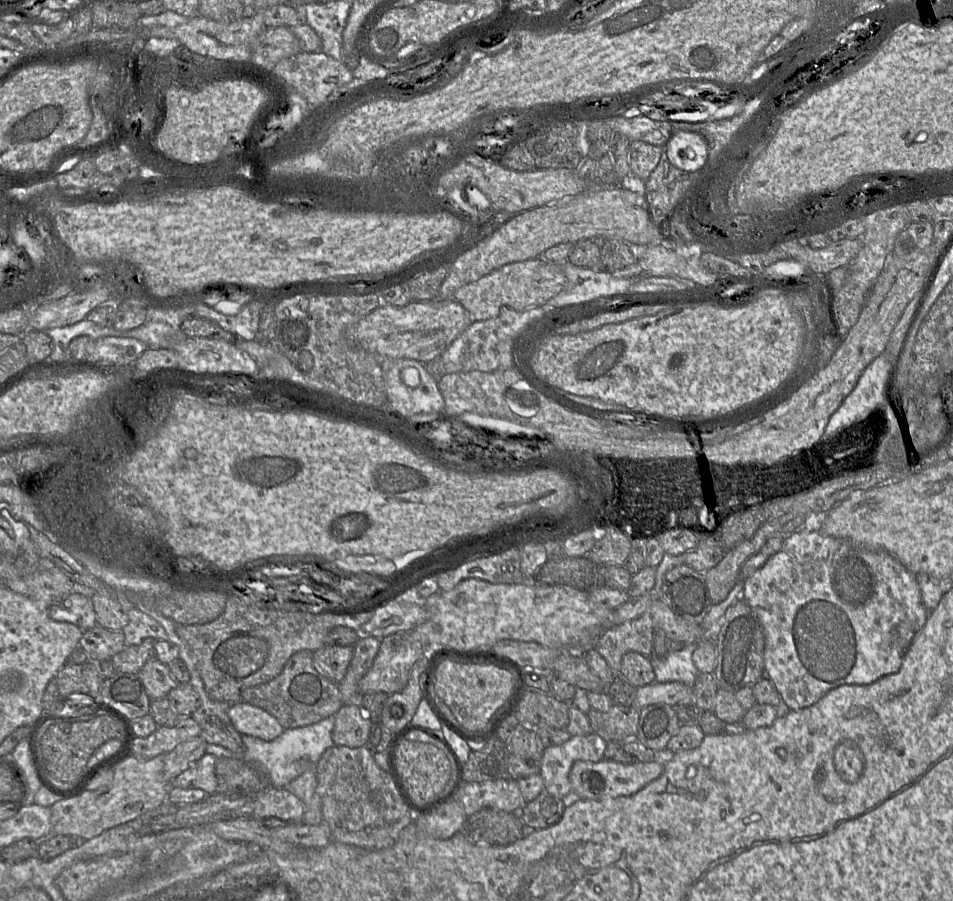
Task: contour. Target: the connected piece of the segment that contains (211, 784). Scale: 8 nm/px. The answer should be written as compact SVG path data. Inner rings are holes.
M205 753L198 761L180 773L171 782L171 787L183 789L202 789L207 795L218 792L215 775L217 758Z

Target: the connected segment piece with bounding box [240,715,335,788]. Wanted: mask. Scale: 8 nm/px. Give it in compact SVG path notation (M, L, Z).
M331 715L308 726L285 729L279 737L272 741L243 734L241 740L245 746L245 751L243 757L240 758L259 771L266 781L266 785L286 788L307 767L314 766L324 751L335 745L332 739L334 724L335 716Z

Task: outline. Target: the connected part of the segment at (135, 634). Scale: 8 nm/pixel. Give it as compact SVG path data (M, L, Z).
M137 608L127 610L128 623L122 629L125 636L125 647L140 644L146 638L169 640L162 625Z

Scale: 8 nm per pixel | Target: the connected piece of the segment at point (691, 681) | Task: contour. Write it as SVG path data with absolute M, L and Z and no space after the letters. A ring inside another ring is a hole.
M687 644L682 650L680 651L674 651L674 652L669 652L667 655L663 656L663 657L659 657L654 655L654 650L652 653L652 656L650 657L651 659L651 663L653 666L653 670L655 673L655 681L657 682L681 682L683 684L686 684L688 686L694 687L696 679L699 675L699 671L696 668L696 666L693 663L692 660L692 655L694 650L696 649L697 644Z

